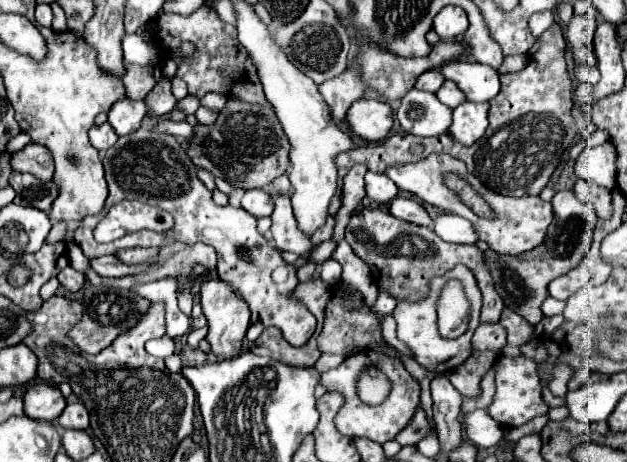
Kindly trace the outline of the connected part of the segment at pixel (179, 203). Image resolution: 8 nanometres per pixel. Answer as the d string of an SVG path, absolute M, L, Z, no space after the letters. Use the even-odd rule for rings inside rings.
M144 118L142 126L136 132L118 138L118 142L112 148L108 148L104 156L104 170L106 170L106 182L108 182L110 194L104 204L104 210L98 212L98 216L86 216L80 222L76 230L76 244L82 248L82 252L88 258L114 254L116 250L130 248L130 246L160 246L164 234L148 229L122 236L110 244L98 244L92 236L96 224L106 214L106 210L112 204L120 202L122 198L152 202L174 216L176 240L186 244L204 242L216 248L218 276L238 290L238 294L248 302L252 312L246 340L254 342L264 328L274 326L280 329L288 344L292 346L306 344L306 340L312 336L316 328L316 318L306 306L300 306L298 302L288 298L288 292L292 292L298 284L296 268L292 264L286 264L282 258L282 250L272 248L268 240L258 232L256 228L258 220L252 214L248 214L244 208L216 206L210 192L196 178L196 166L186 156L184 146L176 140L176 136L154 134L150 130L152 124L154 120Z

